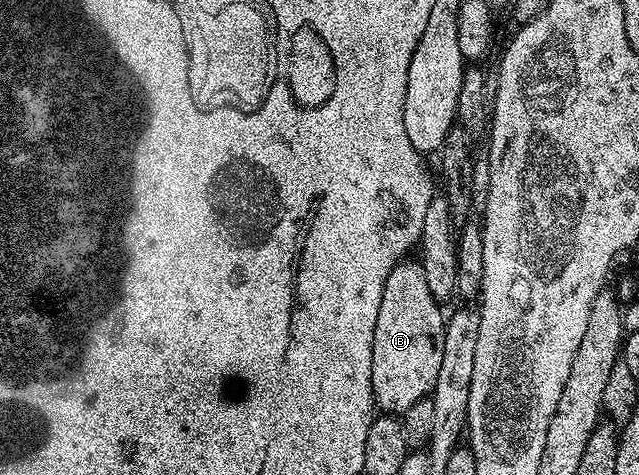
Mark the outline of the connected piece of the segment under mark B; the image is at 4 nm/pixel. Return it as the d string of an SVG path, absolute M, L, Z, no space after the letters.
M402 260L398 262L397 267L385 278L385 287L383 288L383 296L379 300L379 314L375 320L375 332L373 333L373 343L371 344L370 388L372 390L373 404L378 411L384 412L389 416L400 416L421 398L429 398L433 393L435 380L439 376L439 364L443 364L443 348L441 346L445 342L446 319L443 314L441 318L441 310L437 307L440 305L427 288L426 281L423 280L420 265L416 261L409 261Z

